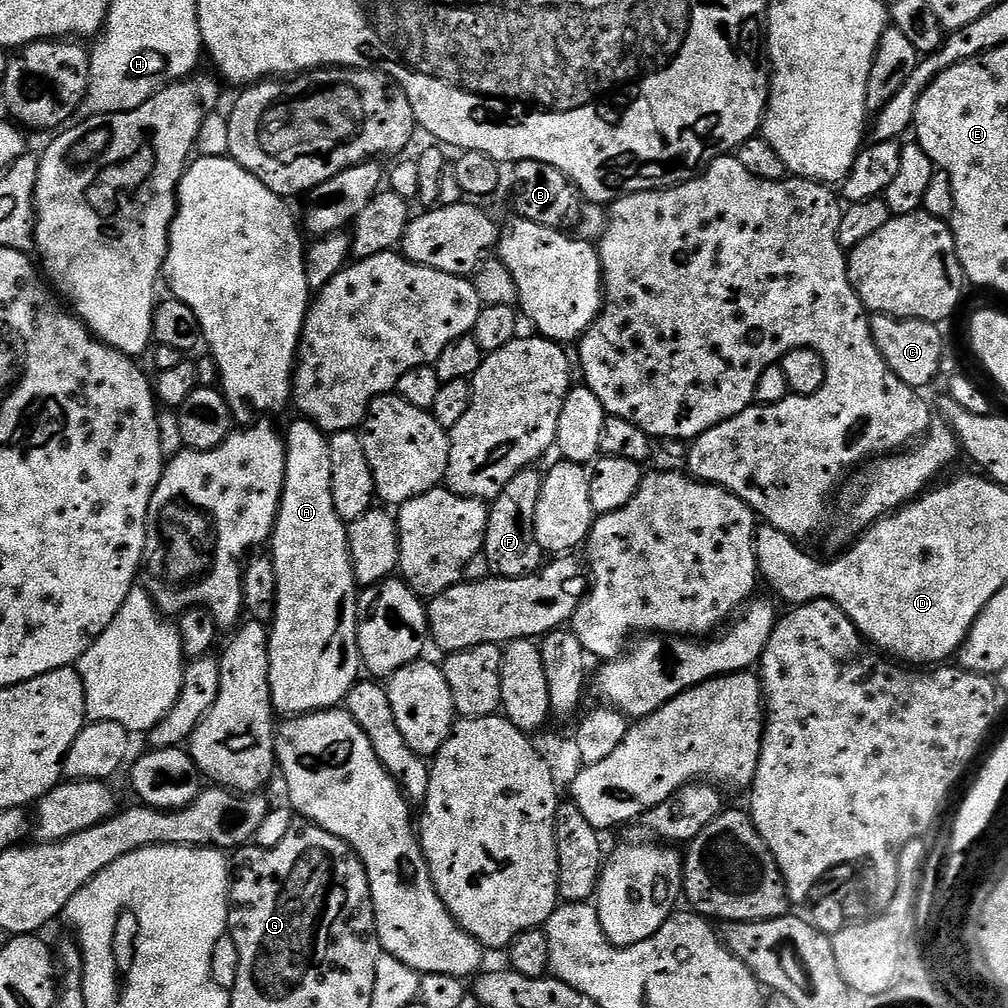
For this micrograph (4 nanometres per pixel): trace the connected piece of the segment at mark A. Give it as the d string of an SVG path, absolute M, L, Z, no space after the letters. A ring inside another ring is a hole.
M296 418L289 426L284 436L284 453L286 454L286 478L284 479L284 493L280 499L280 513L276 519L276 525L272 531L270 541L270 555L273 568L276 571L277 590L275 601L275 615L270 623L268 633L268 653L270 654L270 694L272 695L272 707L281 717L291 718L303 716L305 712L325 712L328 708L338 708L343 705L350 690L356 681L361 679L362 665L360 662L360 651L358 650L358 630L356 629L356 615L358 614L358 585L352 555L348 545L348 525L342 518L338 518L338 510L334 510L334 494L332 493L332 479L330 478L330 446L328 436L317 424L313 424L307 418Z

